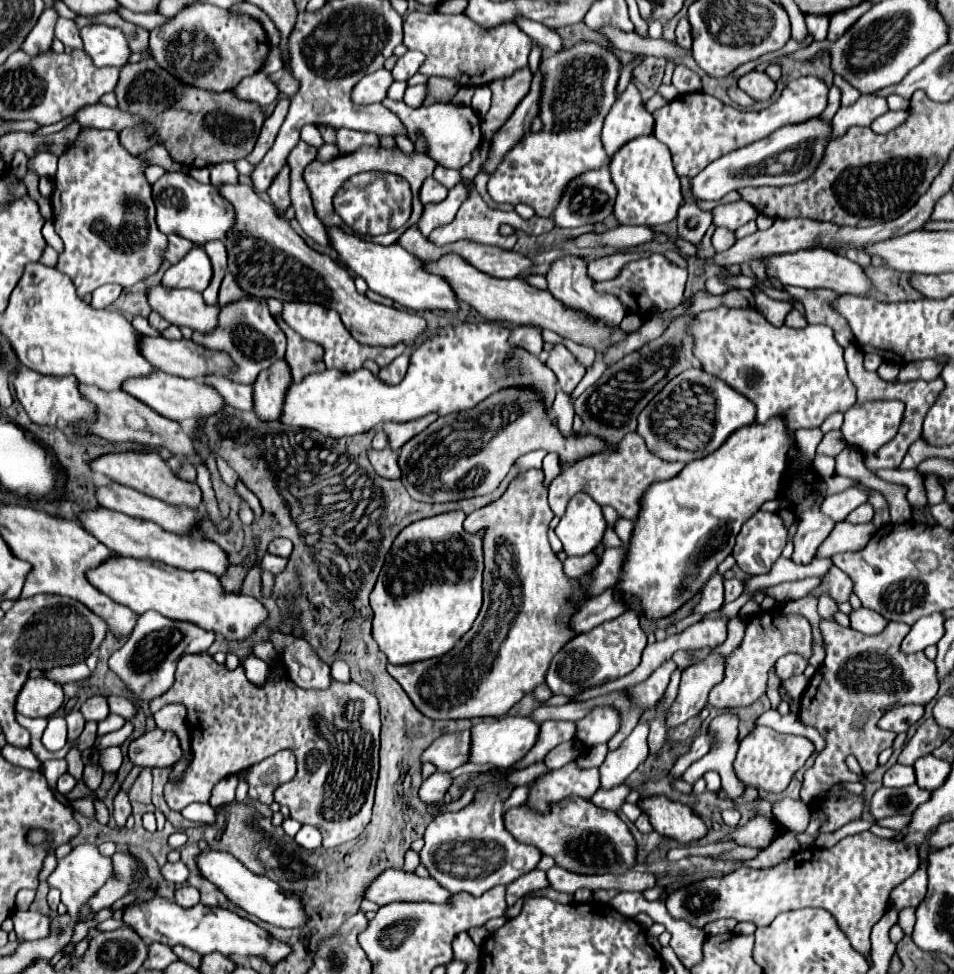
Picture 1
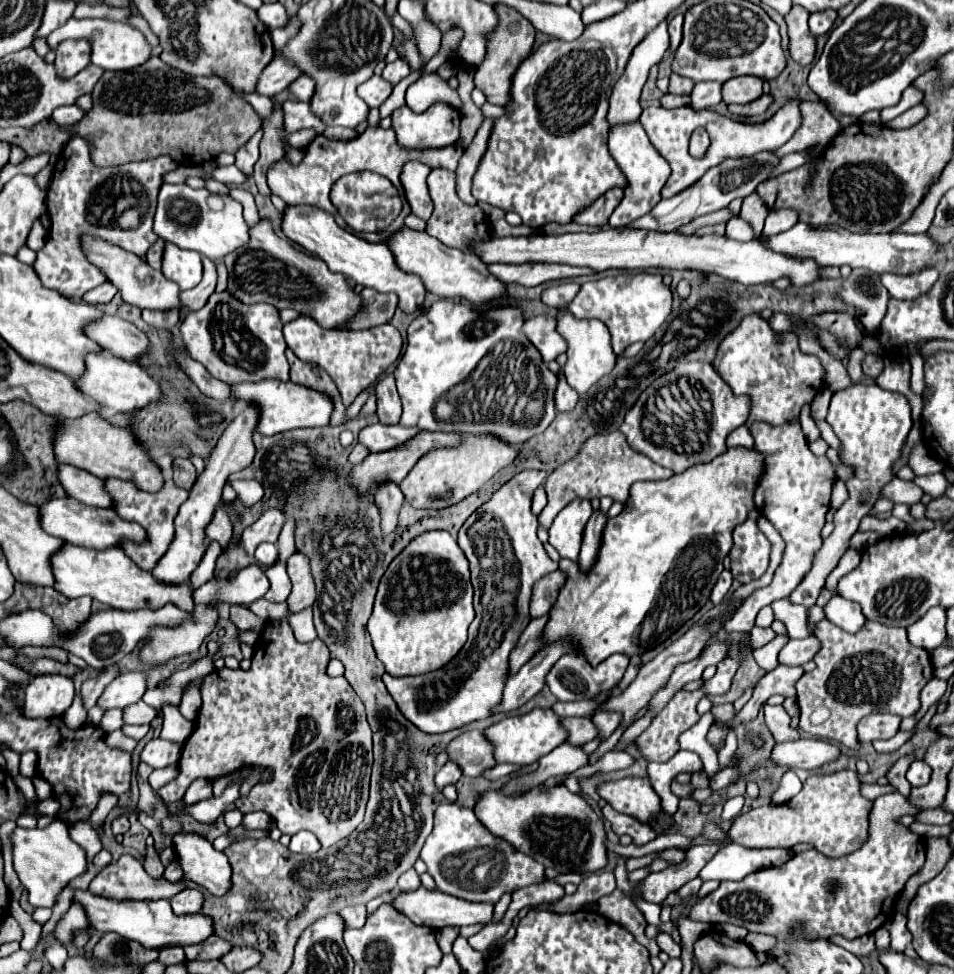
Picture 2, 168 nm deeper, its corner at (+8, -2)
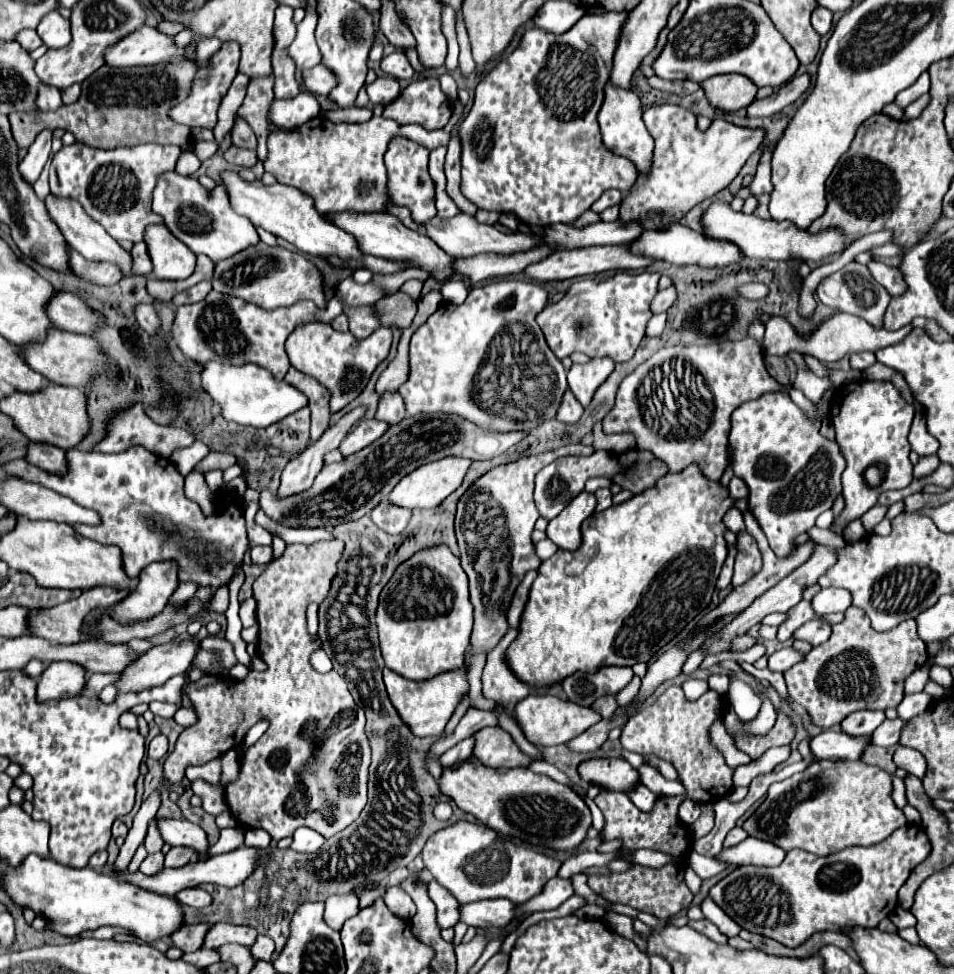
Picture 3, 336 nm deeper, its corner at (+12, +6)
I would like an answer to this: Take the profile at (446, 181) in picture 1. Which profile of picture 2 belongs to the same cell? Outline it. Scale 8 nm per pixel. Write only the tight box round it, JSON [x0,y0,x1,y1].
[427,169,488,251]

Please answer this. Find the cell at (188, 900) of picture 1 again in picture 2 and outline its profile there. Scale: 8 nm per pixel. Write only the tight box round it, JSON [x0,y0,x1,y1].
[170,889,204,915]

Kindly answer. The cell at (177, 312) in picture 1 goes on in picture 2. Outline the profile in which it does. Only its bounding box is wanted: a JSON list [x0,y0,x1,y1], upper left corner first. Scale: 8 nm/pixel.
[82,235,182,311]

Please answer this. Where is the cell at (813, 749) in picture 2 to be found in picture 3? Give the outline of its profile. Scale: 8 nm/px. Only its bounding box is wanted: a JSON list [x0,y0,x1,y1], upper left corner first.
[810,729,870,759]

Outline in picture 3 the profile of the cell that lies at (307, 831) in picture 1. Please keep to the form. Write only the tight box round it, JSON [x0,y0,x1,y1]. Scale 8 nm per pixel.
[290,827,324,853]

